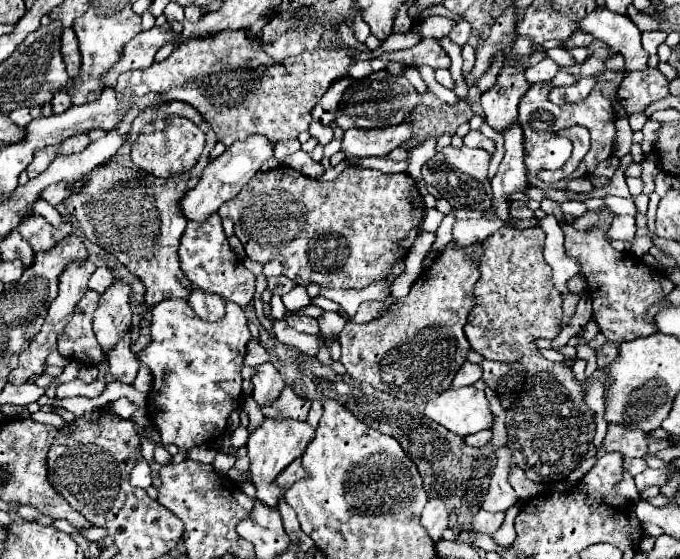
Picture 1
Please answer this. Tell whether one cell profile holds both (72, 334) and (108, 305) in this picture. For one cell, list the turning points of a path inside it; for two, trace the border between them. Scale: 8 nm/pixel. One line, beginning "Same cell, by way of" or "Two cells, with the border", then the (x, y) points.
Two cells, with the border (100, 294), (99, 304), (95, 309), (93, 317), (92, 328), (103, 353), (106, 354)

